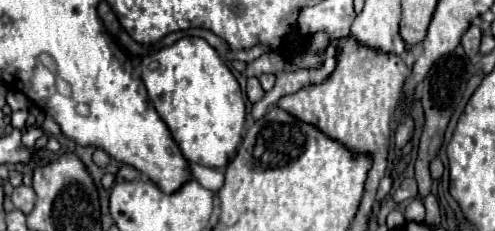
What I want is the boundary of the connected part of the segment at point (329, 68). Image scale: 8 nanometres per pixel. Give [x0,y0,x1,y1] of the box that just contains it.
[251,41,338,121]

